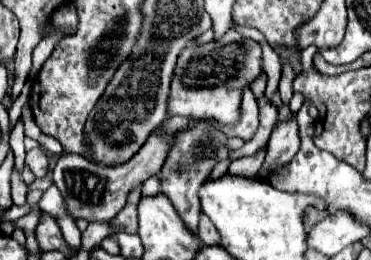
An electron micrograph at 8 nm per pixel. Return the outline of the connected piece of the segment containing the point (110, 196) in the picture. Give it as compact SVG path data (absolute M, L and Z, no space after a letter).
M156 128L156 132L148 136L144 146L128 162L114 166L114 168L94 164L80 154L64 152L58 164L54 166L54 184L58 186L72 220L84 218L88 222L102 222L102 220L110 220L112 216L116 216L116 212L126 204L128 188L134 188L136 184L144 182L152 174L160 174L160 168L166 156L168 156L168 140Z

